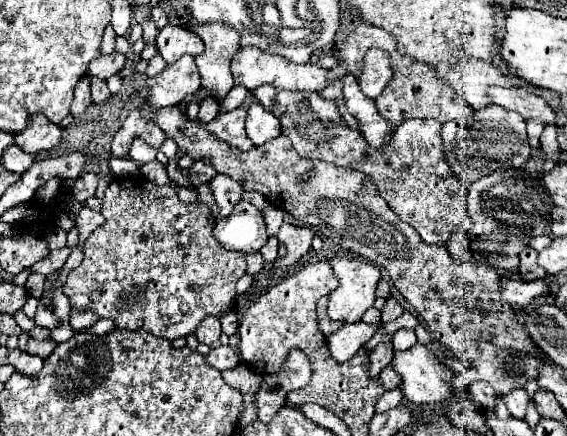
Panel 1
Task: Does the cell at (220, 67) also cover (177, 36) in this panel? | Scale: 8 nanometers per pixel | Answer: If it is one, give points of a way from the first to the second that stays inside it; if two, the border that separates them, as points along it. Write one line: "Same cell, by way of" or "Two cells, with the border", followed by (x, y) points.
Two cells, with the border (186, 25), (187, 28), (190, 28), (196, 35), (198, 35), (198, 37), (200, 37), (200, 39), (202, 39), (205, 45), (205, 49), (195, 58)

